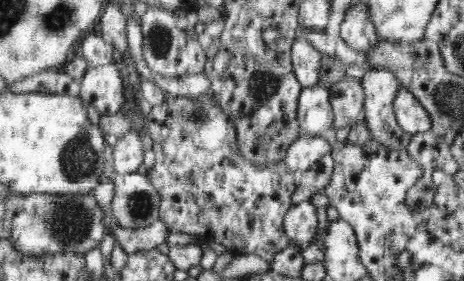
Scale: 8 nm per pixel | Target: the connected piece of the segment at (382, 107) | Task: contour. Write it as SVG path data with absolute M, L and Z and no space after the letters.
M370 70L361 79L364 117L372 141L394 151L407 149L411 135L398 125L393 103L400 81L390 70Z

